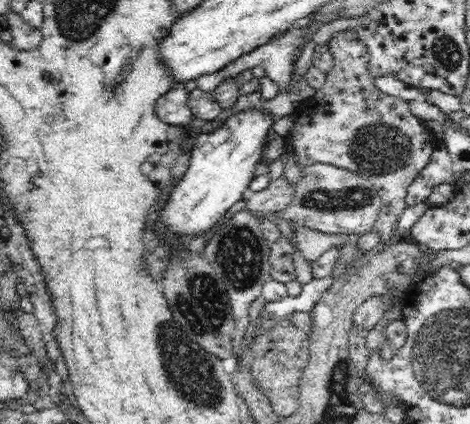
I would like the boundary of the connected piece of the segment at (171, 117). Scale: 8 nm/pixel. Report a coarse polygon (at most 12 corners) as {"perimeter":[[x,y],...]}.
{"perimeter":[[182,85],[157,99],[156,115],[188,128],[195,119]]}

